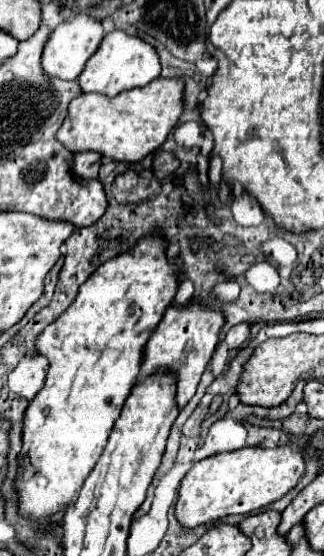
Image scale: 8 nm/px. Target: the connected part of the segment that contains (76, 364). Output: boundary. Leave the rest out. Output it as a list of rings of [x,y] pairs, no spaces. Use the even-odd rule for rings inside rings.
[[[154,231],[148,235],[148,239],[140,239],[132,251],[100,263],[100,267],[86,279],[86,283],[80,285],[74,303],[36,339],[36,349],[50,361],[50,369],[42,391],[30,401],[24,415],[22,453],[28,453],[36,473],[30,481],[18,487],[18,493],[20,513],[24,517],[38,519],[42,529],[54,521],[58,511],[68,509],[68,505],[76,499],[80,485],[96,465],[96,459],[100,457],[100,451],[104,449],[104,443],[108,441],[108,435],[120,417],[120,409],[136,383],[144,345],[160,323],[164,311],[174,301],[180,285],[180,275],[178,267],[168,261],[166,249],[168,243],[160,239],[160,231]],[[130,307],[134,307],[132,313],[128,311]]]

